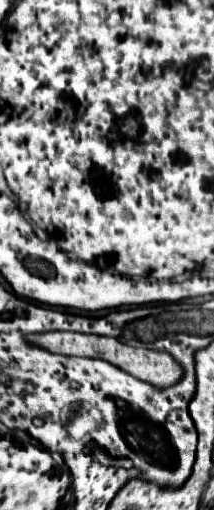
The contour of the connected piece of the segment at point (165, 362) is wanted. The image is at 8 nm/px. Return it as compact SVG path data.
M51 331L51 333L39 333L29 335L27 341L31 345L37 345L39 349L47 349L49 353L57 355L75 355L75 357L91 357L91 359L103 359L121 371L127 371L129 375L135 375L137 379L151 383L153 387L171 387L171 383L177 383L183 377L183 367L171 359L167 351L155 351L145 347L131 347L115 337L101 337L101 335L85 335L85 333L69 333L69 331Z

